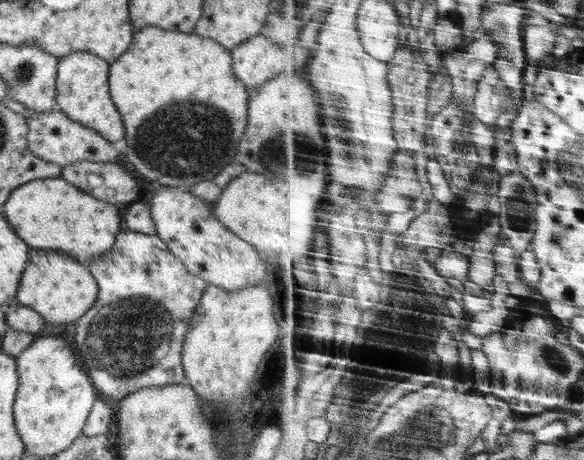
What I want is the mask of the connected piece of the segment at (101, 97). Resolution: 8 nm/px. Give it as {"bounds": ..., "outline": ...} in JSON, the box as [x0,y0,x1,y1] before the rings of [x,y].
{"bounds":[56,52,125,143],"outline":[[[73,52],[58,59],[56,103],[61,112],[87,129],[96,131],[107,141],[115,143],[124,137],[125,128],[109,93],[110,63],[89,52]]]}

